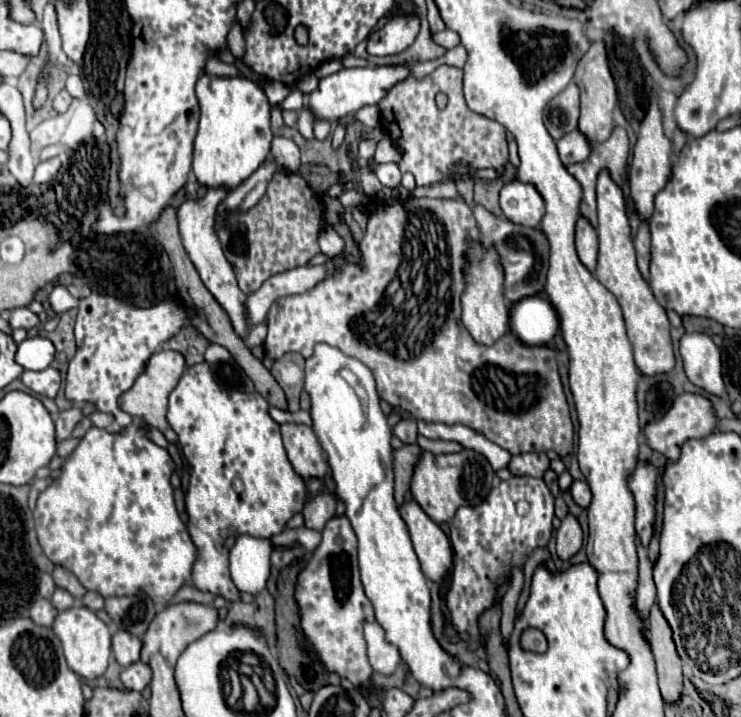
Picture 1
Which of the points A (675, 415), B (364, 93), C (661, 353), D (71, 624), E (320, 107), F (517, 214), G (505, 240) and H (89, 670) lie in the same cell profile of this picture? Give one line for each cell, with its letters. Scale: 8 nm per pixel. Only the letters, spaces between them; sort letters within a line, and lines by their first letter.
A
B E
C
D H
F
G

